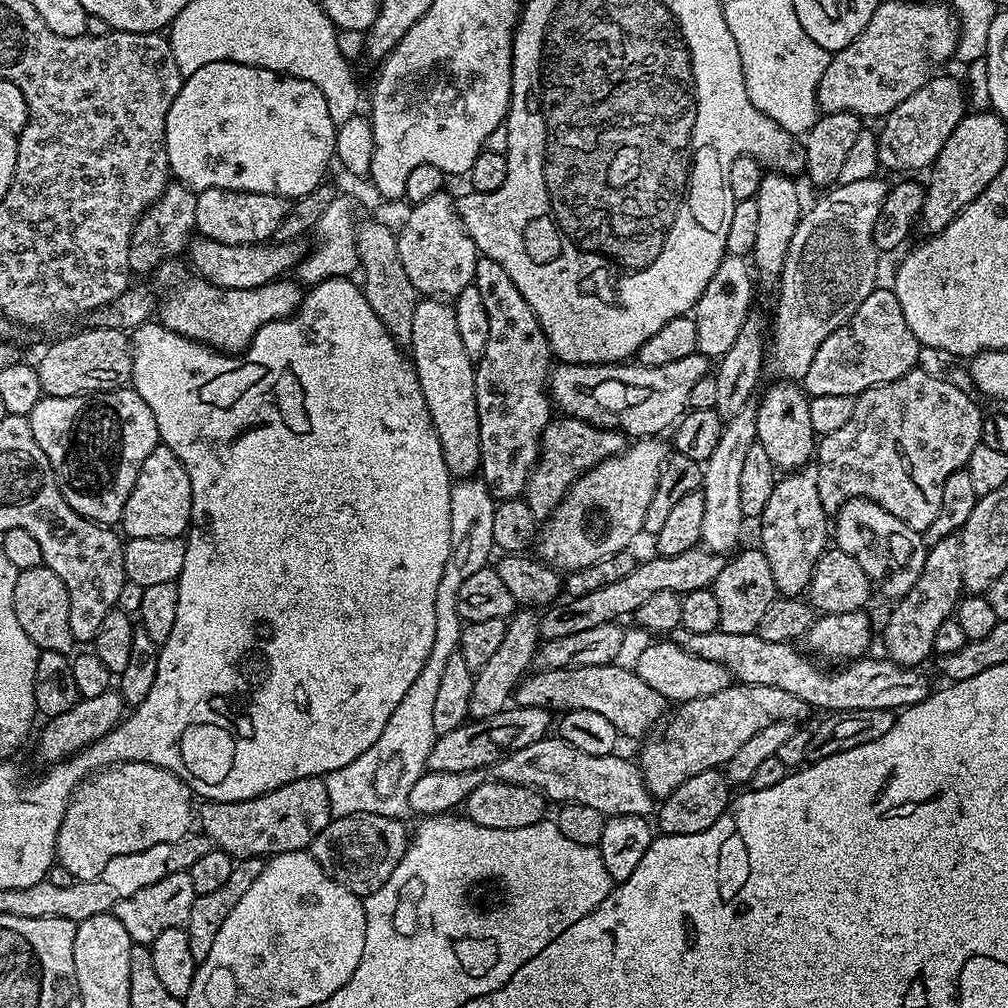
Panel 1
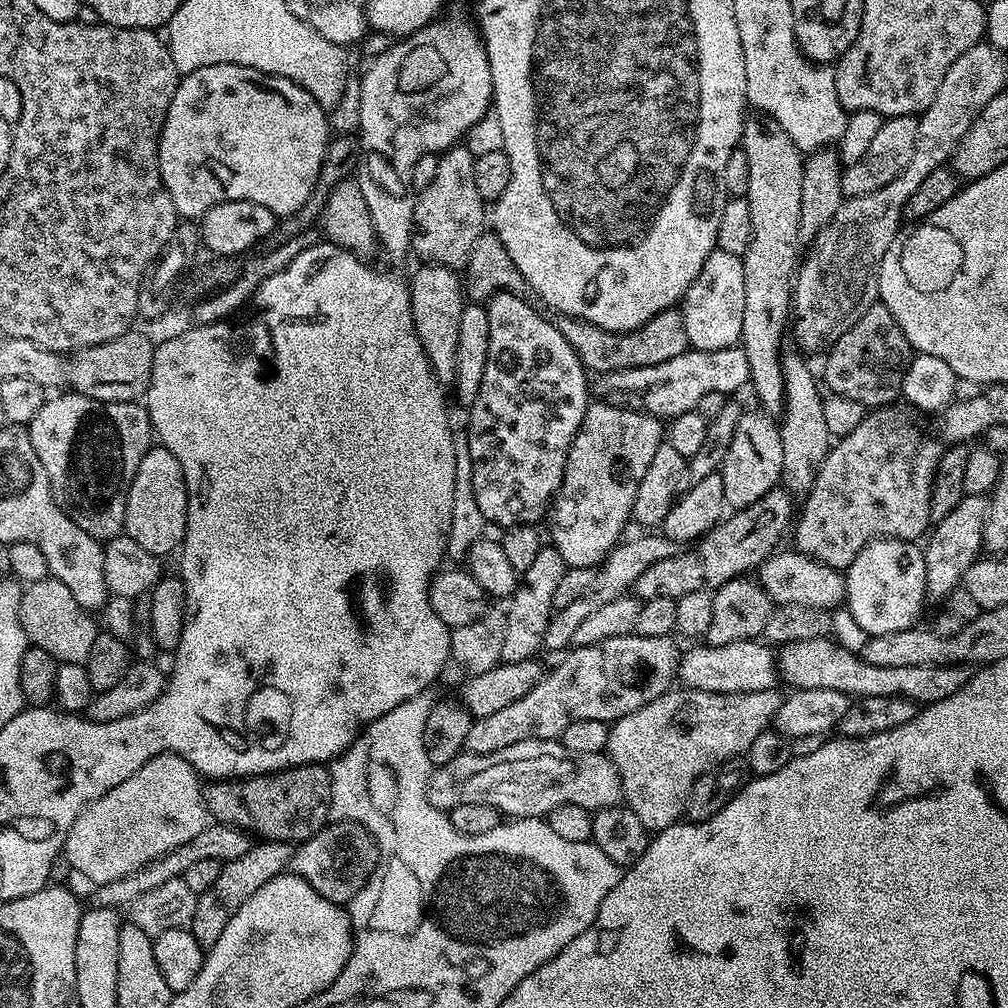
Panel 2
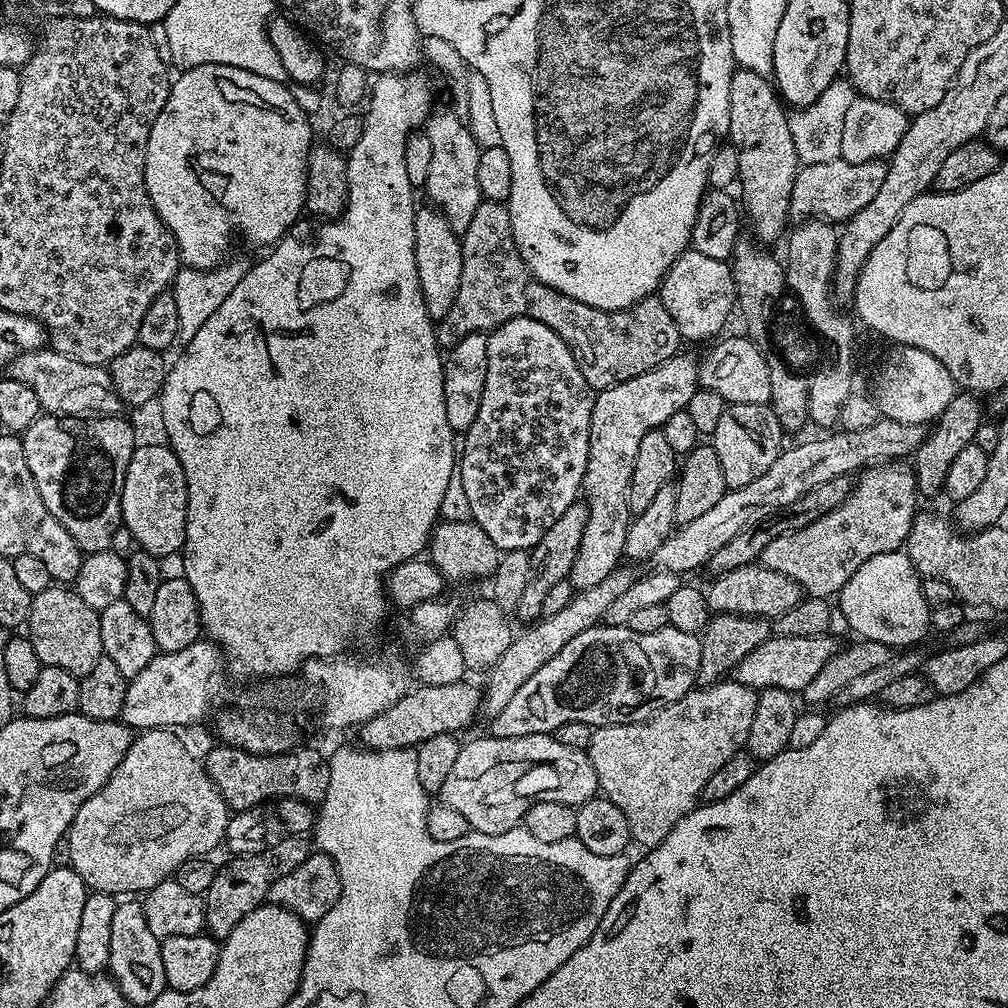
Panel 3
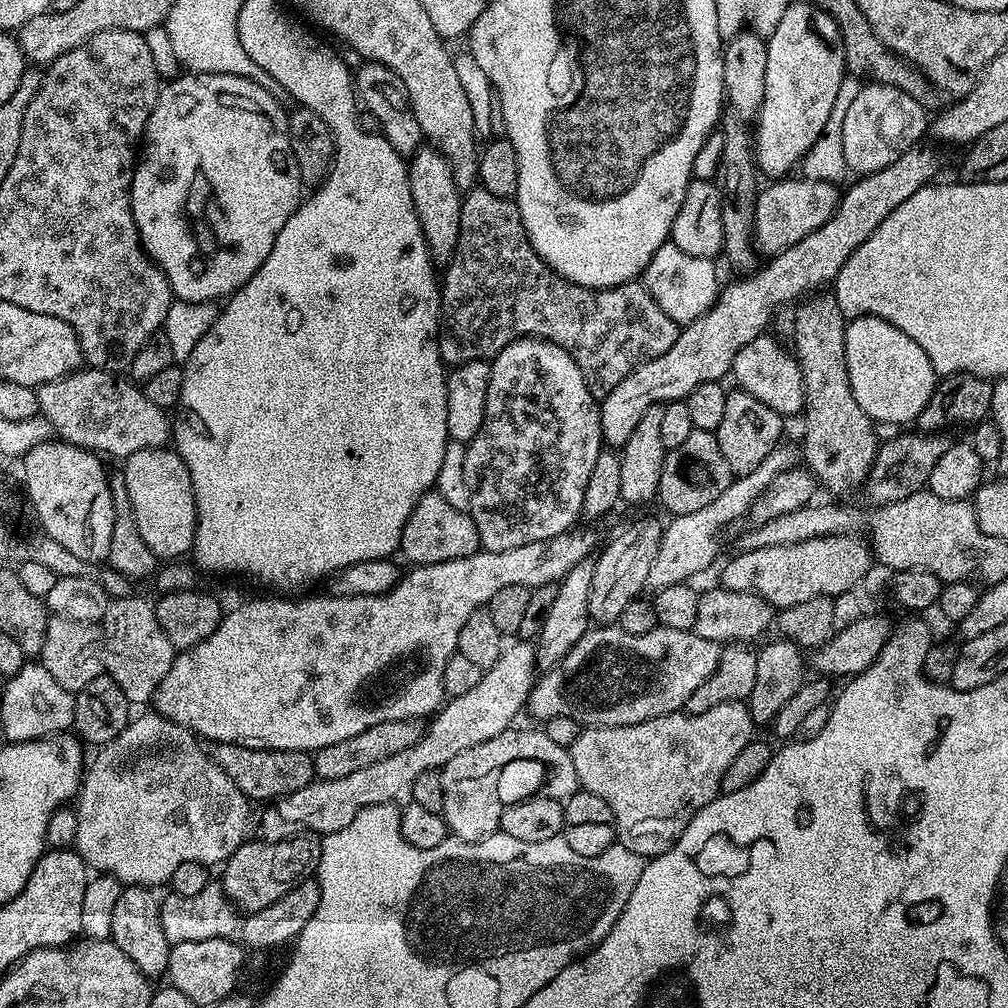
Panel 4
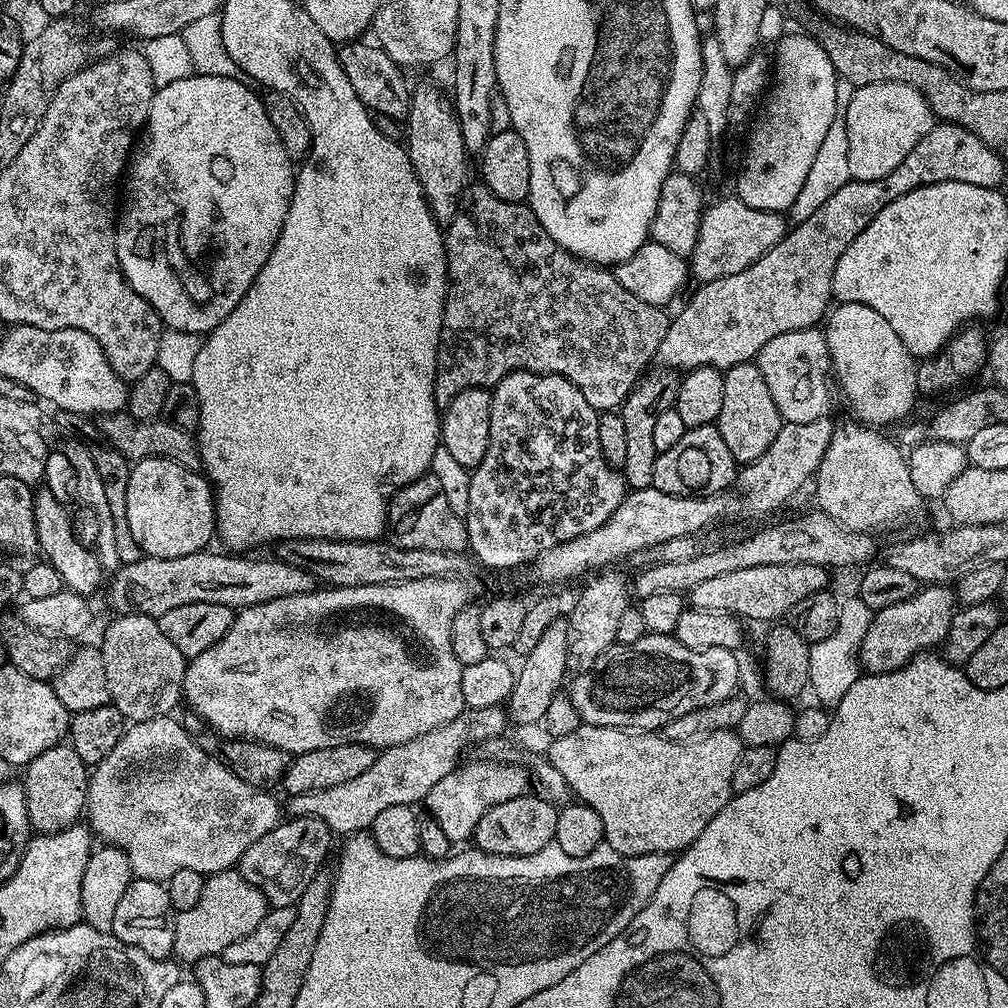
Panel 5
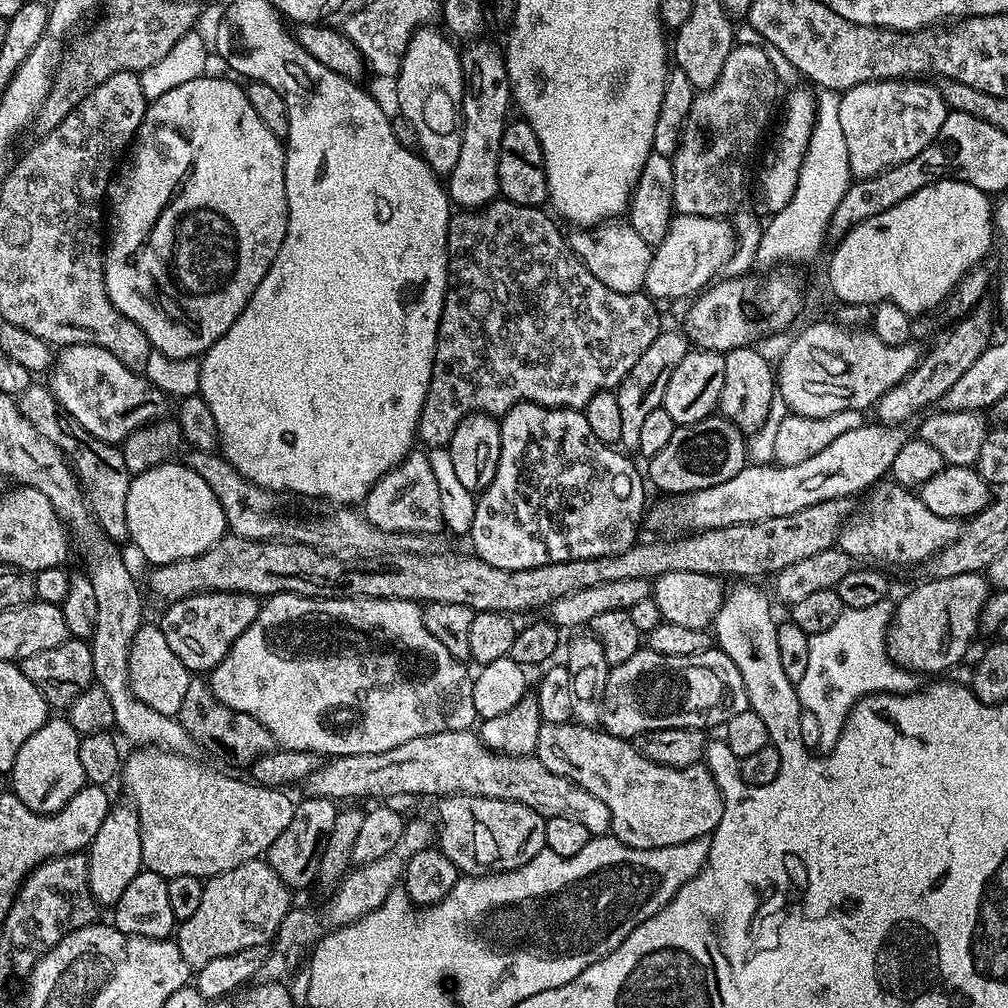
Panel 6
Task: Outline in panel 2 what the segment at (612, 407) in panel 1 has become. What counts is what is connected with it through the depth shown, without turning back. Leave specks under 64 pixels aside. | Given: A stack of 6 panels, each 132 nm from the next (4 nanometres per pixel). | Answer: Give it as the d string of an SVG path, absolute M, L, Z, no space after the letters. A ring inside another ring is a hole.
M737 346L726 350L698 350L689 348L687 352L678 354L678 358L670 358L670 362L658 362L658 366L642 366L630 370L617 372L601 372L591 381L590 388L596 392L601 401L610 404L619 404L626 408L635 408L648 412L651 416L659 416L661 421L673 420L678 414L693 411L698 402L706 394L722 394L727 397L731 392L736 392L740 387L749 383L750 362L746 362L743 348Z

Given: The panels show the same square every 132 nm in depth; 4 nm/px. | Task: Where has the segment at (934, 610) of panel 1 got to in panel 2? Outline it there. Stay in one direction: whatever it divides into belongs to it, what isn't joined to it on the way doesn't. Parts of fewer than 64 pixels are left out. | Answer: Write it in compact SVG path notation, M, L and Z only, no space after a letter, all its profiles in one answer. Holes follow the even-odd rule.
M965 495L964 500L958 502L958 506L954 506L946 518L935 521L934 527L927 533L928 545L925 543L922 551L926 562L924 592L929 601L943 601L955 588L961 587L966 570L970 570L975 560L981 559L984 548L982 530L988 513L988 501L987 495Z

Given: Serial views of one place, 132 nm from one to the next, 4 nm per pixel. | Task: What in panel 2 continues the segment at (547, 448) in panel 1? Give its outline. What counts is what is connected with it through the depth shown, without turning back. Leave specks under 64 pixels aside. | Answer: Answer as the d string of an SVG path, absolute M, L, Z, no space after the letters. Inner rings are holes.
M589 403L582 426L566 454L566 466L560 488L552 497L546 513L546 525L548 524L548 532L552 535L551 547L556 548L558 554L562 554L567 567L596 568L603 564L612 549L621 543L625 535L624 527L630 524L638 482L642 482L658 446L665 443L665 440L666 428L659 416L651 416L648 412L619 404Z

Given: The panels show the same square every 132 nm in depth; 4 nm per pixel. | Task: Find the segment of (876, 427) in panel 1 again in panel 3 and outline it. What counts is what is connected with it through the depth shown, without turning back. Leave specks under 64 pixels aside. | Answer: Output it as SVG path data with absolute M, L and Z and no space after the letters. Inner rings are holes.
M881 462L869 466L859 473L851 492L837 508L830 510L830 514L818 518L818 522L810 522L810 526L802 530L784 532L778 538L774 538L774 542L770 542L766 550L762 550L759 563L770 570L778 570L778 574L786 574L786 578L790 578L799 586L801 593L821 598L835 597L842 590L842 586L846 586L846 582L850 582L850 578L856 576L858 566L862 566L866 558L874 554L895 552L907 545L912 523L918 515L916 500L918 501L916 473L911 467L900 462Z

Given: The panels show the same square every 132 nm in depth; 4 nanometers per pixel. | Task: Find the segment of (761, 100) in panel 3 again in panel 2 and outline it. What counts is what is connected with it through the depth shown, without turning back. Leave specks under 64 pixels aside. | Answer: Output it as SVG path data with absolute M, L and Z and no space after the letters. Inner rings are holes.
M752 114L745 119L739 147L746 154L750 186L746 197L750 206L750 246L744 251L746 307L742 313L739 347L750 362L750 389L761 409L776 418L784 410L784 367L780 361L784 328L790 324L792 286L802 252L800 215L802 214L802 174L805 157L790 142L790 134L770 117Z

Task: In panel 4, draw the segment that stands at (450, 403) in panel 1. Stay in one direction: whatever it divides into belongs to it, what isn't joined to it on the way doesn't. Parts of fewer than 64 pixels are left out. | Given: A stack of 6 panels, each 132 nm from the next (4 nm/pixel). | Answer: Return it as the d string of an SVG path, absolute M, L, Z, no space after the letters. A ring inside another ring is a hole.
M431 146L420 147L407 161L407 166L410 198L414 202L428 252L433 261L447 262L454 254L460 233L462 189L454 182L454 174L447 158Z

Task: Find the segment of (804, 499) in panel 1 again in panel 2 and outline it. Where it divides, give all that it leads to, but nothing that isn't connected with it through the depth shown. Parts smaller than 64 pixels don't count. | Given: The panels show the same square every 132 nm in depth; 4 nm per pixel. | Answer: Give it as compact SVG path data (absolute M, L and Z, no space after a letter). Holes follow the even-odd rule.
M785 351L780 357L784 367L784 410L778 420L782 438L780 484L793 494L806 494L812 488L821 462L828 457L830 437L822 415L821 385L817 377L816 380L812 377L812 372L804 361L807 359L799 351L791 351Z

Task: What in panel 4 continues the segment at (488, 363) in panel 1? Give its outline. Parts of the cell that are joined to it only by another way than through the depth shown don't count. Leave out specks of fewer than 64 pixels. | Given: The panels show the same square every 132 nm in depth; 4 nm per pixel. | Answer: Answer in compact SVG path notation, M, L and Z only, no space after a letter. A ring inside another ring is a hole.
M525 338L510 342L492 357L486 418L482 430L466 445L466 486L470 486L470 515L485 552L514 550L526 542L542 542L569 531L584 510L590 473L602 451L602 426L597 397L590 394L582 370L556 344Z

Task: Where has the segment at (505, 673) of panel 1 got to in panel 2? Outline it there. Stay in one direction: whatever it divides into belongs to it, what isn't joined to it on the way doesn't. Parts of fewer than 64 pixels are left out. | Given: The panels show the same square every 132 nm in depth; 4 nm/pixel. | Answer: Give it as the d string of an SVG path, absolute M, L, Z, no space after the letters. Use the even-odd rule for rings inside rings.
M541 546L538 550L538 558L534 558L534 563L530 565L530 570L526 570L519 577L518 583L511 596L507 597L506 611L506 638L502 638L501 661L505 664L522 662L533 659L544 646L546 638L546 626L552 621L554 602L554 590L558 587L558 582L562 579L566 565L562 554L551 546Z

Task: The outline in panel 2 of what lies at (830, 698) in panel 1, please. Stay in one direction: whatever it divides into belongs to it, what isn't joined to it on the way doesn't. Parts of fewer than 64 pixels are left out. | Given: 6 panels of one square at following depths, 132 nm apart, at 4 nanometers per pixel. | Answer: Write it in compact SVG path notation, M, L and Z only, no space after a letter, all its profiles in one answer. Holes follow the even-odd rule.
M810 638L806 642L790 642L779 649L776 657L776 670L781 681L789 685L789 689L795 690L838 690L849 698L890 698L901 696L910 698L915 704L921 706L942 702L942 698L950 698L950 694L958 694L962 686L972 679L973 669L967 664L951 664L950 666L870 666L855 651L843 648L835 644L832 638Z

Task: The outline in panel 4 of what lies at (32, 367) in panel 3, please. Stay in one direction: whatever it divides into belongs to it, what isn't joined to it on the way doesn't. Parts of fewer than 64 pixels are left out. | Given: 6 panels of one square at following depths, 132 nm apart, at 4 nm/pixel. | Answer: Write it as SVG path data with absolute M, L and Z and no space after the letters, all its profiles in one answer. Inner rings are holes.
M84 366L54 382L41 384L36 389L40 415L59 439L105 457L126 458L138 454L138 450L165 447L172 434L169 413L154 406L143 387L124 378L115 372Z

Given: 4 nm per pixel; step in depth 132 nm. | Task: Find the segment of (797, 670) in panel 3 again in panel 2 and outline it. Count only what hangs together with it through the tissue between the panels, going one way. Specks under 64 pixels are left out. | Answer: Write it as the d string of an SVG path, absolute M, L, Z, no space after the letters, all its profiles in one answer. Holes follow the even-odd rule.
M759 639L726 642L726 646L714 646L704 642L699 646L692 646L688 653L685 651L681 655L678 680L683 687L718 694L770 690L778 684L776 657L777 653ZM700 646L701 648L696 648Z

